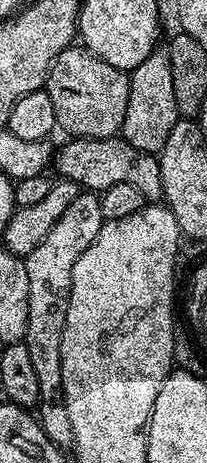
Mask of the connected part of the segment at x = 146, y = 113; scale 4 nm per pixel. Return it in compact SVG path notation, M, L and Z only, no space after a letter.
M157 50L149 54L146 62L130 73L128 85L130 98L126 102L126 118L119 135L138 150L158 154L166 146L166 138L170 138L170 130L174 130L178 119L174 102L174 74L170 74L167 51Z

